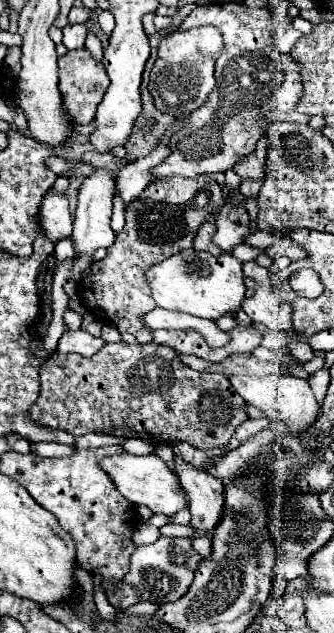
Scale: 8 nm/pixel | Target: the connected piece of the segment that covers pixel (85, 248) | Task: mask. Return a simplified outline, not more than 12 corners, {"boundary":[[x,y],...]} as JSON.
{"boundary":[[97,170],[79,190],[73,220],[73,280],[97,248],[111,246],[115,182]]}

